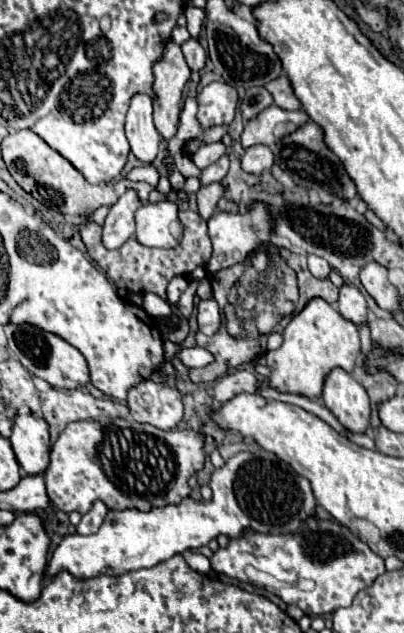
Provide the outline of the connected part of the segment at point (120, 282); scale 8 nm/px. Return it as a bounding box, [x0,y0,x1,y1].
[81,210,211,298]

